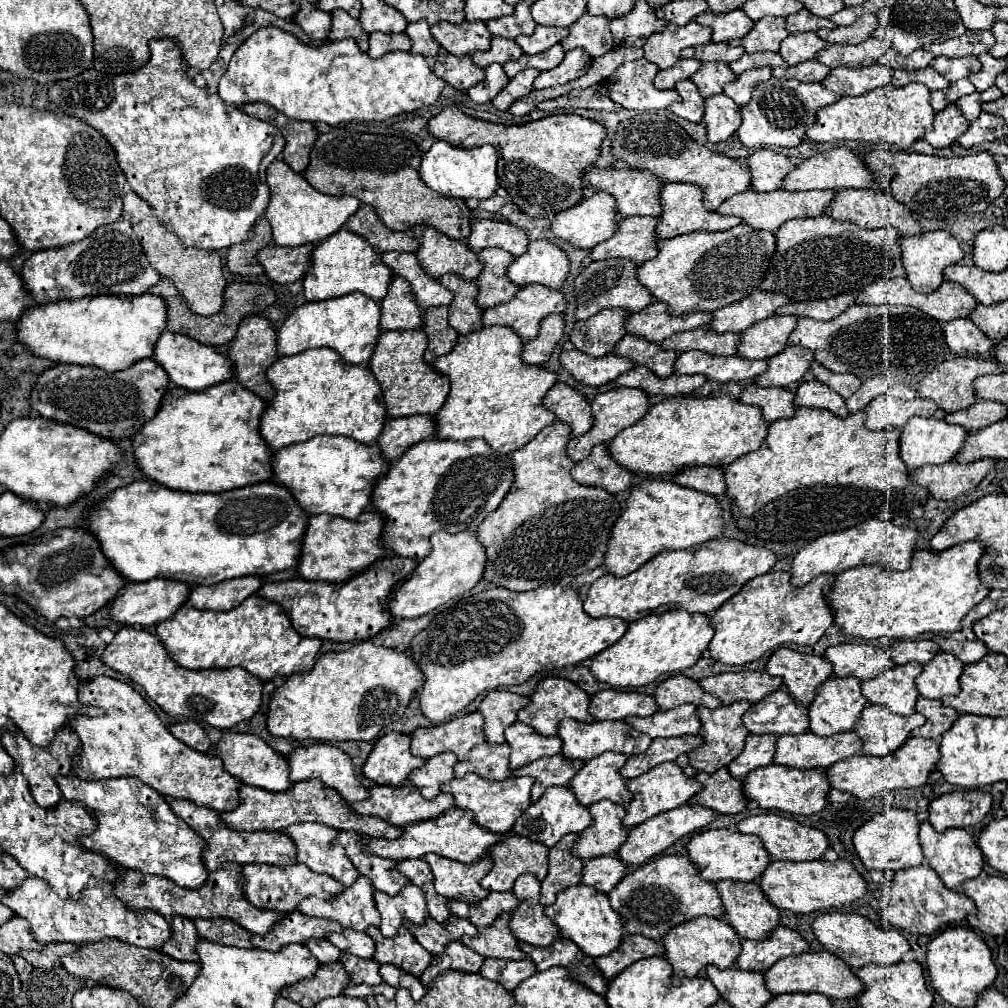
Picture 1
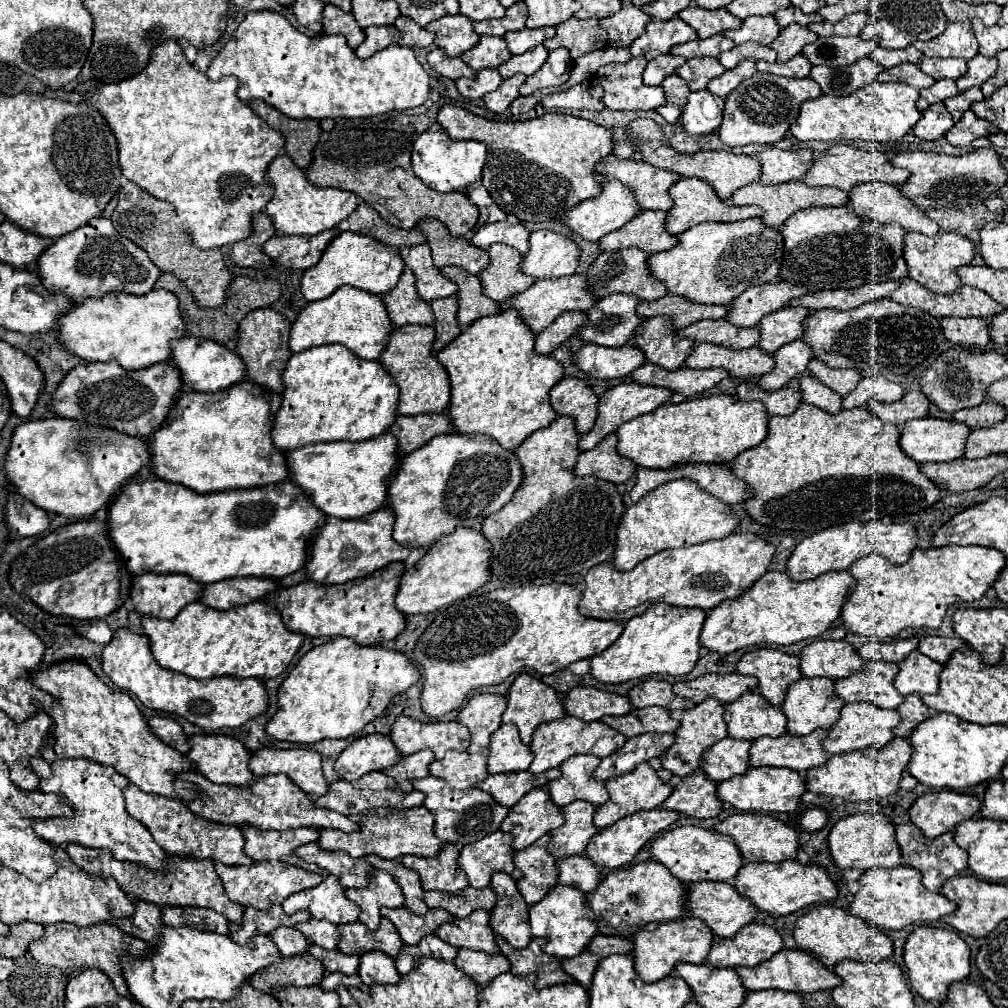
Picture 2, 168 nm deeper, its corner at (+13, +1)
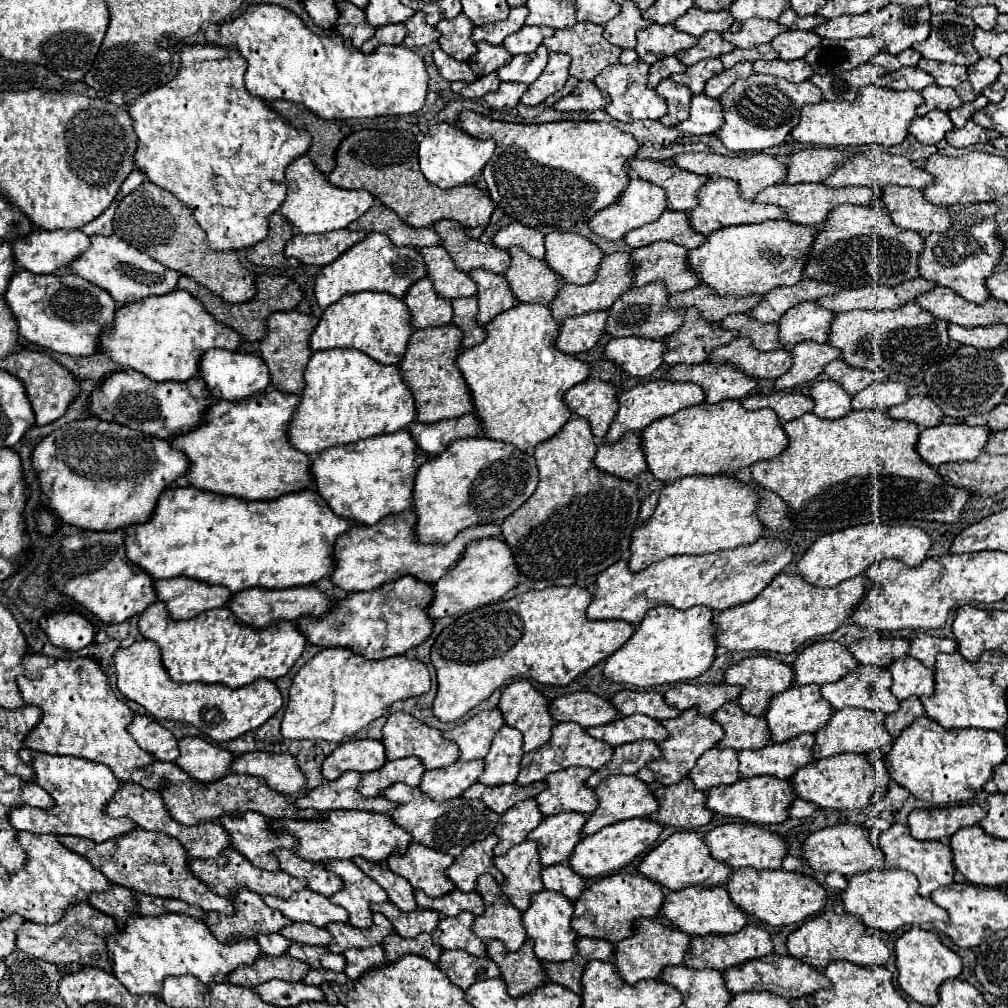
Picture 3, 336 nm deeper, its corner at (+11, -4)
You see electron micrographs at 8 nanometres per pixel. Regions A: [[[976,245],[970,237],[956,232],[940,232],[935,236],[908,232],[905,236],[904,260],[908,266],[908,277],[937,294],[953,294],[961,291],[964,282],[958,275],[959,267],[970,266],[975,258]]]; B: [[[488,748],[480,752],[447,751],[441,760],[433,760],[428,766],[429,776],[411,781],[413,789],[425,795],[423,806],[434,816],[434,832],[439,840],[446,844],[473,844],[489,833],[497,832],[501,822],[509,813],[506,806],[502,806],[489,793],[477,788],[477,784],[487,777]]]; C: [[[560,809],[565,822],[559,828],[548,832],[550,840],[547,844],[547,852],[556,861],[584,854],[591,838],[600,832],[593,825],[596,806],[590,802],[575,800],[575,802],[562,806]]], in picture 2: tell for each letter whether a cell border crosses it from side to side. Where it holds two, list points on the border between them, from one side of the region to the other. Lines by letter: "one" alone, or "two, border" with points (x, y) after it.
A: one
B: two, border (429, 775), (440, 777), (453, 789), (475, 787)
C: one

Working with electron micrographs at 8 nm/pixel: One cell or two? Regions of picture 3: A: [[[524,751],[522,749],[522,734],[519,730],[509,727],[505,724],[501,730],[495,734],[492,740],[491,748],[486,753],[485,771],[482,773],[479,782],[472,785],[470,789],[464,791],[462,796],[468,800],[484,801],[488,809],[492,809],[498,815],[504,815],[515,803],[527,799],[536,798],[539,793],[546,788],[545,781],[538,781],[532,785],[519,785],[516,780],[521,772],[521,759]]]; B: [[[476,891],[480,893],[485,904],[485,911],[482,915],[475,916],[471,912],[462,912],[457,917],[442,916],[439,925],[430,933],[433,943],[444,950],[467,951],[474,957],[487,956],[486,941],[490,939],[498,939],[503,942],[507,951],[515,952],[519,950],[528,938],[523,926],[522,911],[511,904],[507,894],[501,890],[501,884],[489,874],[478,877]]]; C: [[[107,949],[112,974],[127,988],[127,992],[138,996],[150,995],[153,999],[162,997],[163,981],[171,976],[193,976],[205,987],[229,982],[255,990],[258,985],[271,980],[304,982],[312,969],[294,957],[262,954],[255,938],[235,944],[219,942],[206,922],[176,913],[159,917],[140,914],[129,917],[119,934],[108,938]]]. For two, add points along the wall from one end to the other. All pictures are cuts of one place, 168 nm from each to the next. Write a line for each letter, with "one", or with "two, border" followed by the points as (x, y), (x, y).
A: two, border (515, 782), (497, 786), (491, 786), (482, 782), (478, 783)
B: two, border (476, 916), (472, 920), (471, 928), (478, 936), (486, 940)
C: two, border (262, 954), (249, 967), (242, 966), (236, 968), (227, 977), (228, 981)

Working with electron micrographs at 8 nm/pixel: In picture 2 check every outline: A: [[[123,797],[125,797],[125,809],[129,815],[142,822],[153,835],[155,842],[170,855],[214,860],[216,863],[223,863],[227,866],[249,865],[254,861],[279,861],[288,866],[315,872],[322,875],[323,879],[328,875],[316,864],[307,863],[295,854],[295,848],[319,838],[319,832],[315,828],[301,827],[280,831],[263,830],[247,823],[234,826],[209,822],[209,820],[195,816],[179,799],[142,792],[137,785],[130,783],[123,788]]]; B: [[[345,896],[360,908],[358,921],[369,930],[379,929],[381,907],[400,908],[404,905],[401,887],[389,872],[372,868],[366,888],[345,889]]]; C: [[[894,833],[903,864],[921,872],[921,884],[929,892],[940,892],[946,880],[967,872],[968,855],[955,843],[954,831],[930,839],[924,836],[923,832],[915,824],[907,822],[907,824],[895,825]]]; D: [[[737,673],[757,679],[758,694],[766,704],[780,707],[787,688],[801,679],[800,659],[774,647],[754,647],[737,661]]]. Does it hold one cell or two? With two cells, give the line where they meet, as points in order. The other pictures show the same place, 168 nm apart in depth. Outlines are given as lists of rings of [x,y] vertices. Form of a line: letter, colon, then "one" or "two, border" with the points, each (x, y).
A: two, border (240, 826), (240, 833), (244, 839), (243, 851), (254, 860)
B: one
C: one
D: one

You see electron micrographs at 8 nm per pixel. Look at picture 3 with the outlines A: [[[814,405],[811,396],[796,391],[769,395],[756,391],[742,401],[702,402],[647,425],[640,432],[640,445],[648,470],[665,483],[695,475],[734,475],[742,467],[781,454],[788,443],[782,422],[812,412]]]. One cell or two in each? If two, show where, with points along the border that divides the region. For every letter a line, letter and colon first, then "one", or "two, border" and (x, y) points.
A: two, border (741, 401), (740, 404), (749, 410), (764, 407), (770, 408), (782, 421)

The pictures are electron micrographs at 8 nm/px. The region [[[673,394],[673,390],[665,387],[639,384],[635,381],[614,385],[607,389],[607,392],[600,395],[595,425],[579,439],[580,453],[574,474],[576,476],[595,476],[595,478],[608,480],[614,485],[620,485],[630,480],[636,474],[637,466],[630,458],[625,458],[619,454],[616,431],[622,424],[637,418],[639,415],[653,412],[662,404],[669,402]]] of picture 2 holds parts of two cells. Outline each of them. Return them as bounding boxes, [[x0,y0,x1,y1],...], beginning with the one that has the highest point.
[[579,381,673,452],[574,433,636,485]]

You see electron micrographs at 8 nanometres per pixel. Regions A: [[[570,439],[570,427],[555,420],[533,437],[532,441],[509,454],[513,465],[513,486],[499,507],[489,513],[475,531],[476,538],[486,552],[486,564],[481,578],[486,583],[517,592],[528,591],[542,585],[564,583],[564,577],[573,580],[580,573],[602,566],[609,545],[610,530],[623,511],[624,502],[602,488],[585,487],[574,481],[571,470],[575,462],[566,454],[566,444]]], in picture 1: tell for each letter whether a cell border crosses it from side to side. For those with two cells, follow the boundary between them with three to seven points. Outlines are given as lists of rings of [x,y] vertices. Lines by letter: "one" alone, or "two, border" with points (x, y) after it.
A: one

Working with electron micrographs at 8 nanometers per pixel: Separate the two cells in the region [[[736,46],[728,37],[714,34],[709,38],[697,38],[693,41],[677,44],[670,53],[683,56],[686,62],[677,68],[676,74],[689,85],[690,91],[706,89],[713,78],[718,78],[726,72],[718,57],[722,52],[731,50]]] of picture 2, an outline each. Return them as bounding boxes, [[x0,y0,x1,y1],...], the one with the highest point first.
[[670,34,736,59],[676,57,726,91]]

